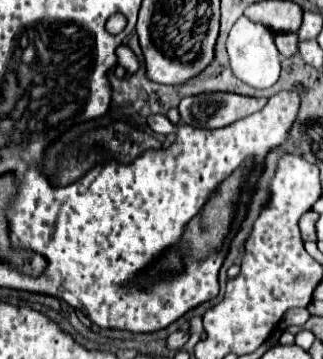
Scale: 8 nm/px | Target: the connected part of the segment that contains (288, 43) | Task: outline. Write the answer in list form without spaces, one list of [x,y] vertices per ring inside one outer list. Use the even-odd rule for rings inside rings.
[[[277,34],[275,44],[277,44],[277,50],[281,52],[281,56],[285,56],[285,58],[291,58],[299,52],[297,34]]]

